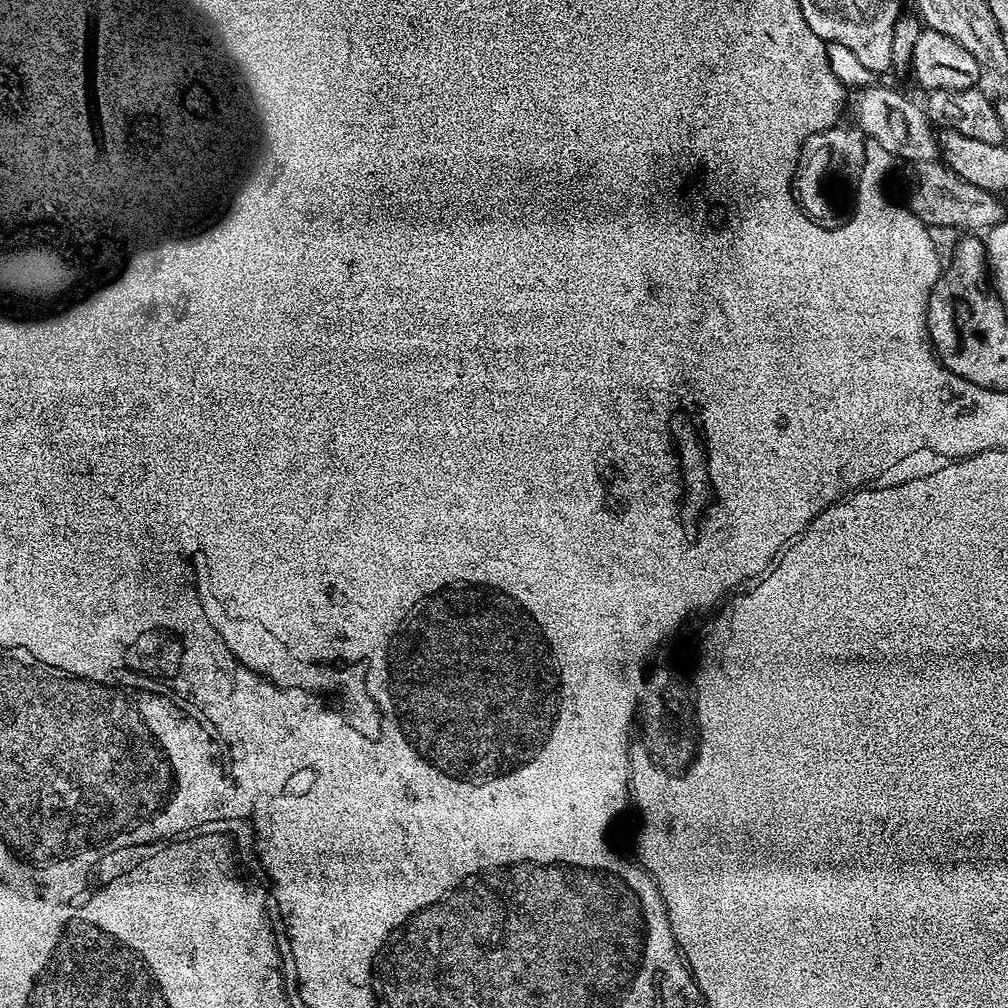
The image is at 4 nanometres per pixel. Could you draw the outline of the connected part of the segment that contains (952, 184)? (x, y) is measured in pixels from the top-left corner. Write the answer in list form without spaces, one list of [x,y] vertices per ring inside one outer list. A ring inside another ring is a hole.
[[[939,159],[913,164],[910,171],[912,173],[908,176],[906,207],[923,224],[927,224],[929,229],[968,228],[964,230],[976,234],[1006,219],[1004,204],[1000,201],[1003,199],[997,193],[982,190],[982,186],[974,186],[966,182],[966,178],[958,178],[958,174],[954,174],[954,170],[950,170],[948,165]]]

